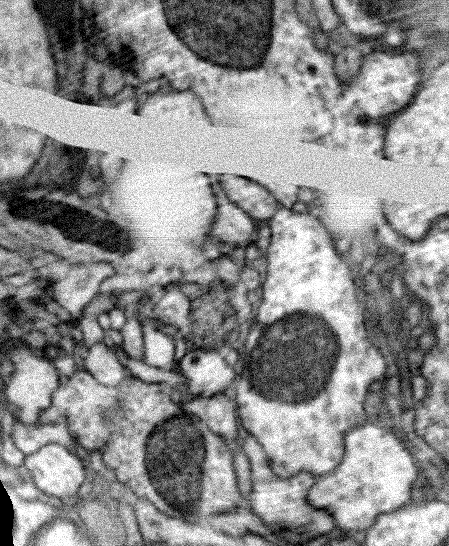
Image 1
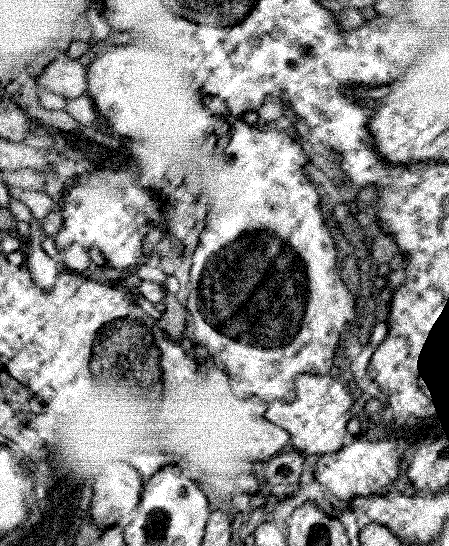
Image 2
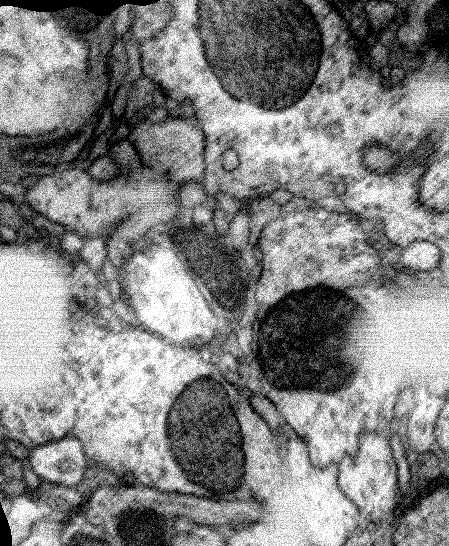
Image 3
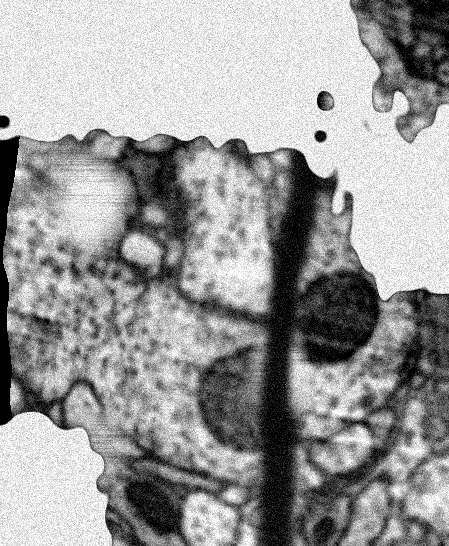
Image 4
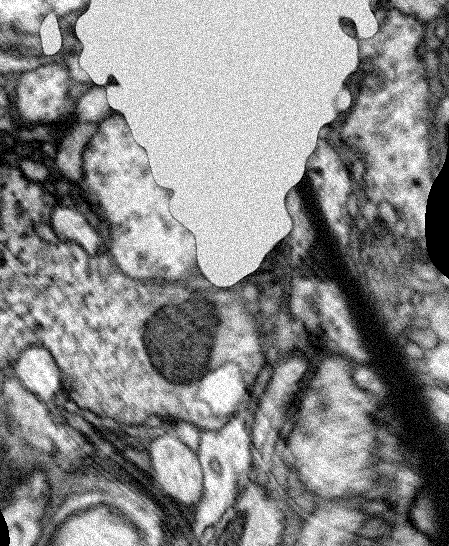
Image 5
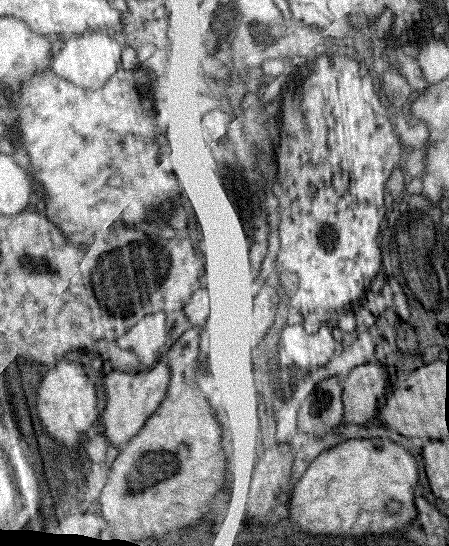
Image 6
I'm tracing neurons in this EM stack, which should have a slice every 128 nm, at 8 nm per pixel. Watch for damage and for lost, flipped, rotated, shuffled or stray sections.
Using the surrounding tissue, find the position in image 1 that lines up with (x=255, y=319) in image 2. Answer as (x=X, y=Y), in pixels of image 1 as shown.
(x=297, y=368)

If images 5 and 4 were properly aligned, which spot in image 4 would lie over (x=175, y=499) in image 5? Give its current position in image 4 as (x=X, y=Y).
(x=190, y=545)

